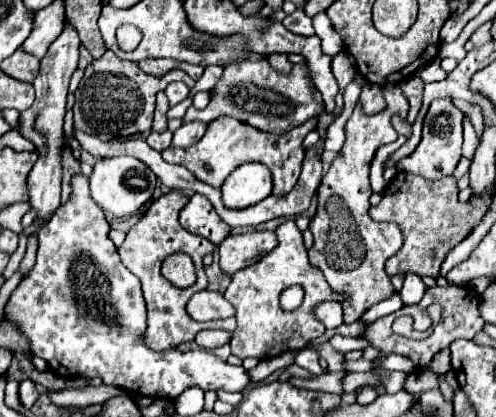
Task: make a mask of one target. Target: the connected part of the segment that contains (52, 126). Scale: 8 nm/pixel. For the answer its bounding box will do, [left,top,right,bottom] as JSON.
[20,23,78,223]

